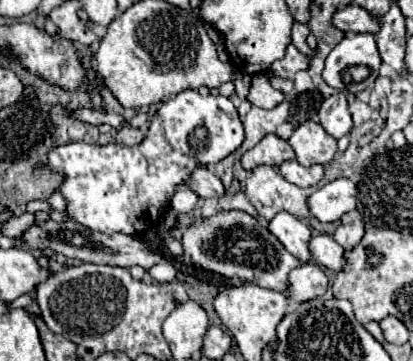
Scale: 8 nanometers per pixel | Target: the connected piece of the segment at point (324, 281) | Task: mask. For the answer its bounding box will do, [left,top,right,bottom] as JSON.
[288,263,328,303]

